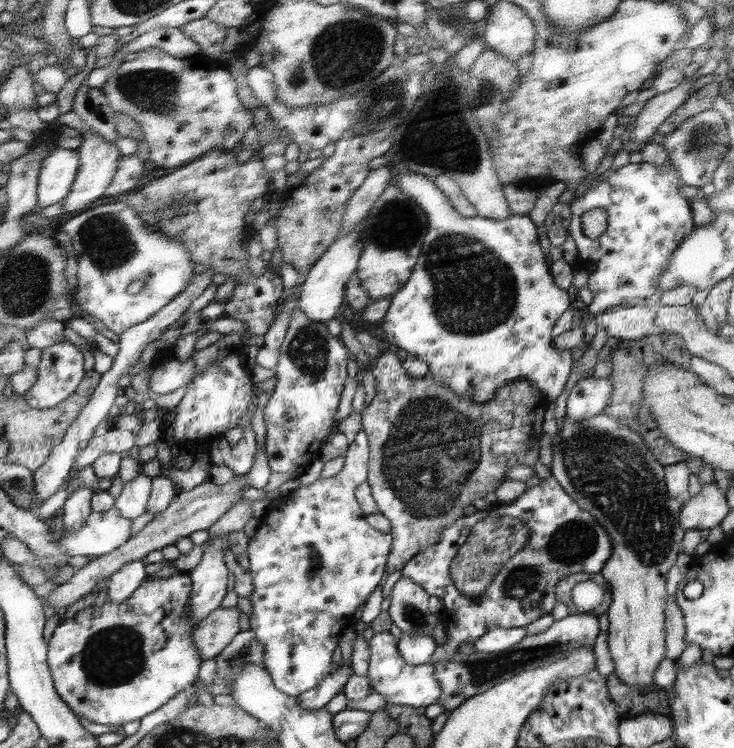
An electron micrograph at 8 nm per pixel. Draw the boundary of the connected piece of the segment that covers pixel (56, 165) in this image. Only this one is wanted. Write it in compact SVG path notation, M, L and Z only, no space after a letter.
M54 149L41 162L37 184L37 204L41 208L56 204L70 194L81 166L77 150Z

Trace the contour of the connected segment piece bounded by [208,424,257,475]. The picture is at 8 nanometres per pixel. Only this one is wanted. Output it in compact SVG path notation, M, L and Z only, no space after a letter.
M246 425L243 429L243 437L237 444L232 446L225 437L217 437L210 443L212 462L215 465L224 465L230 468L236 475L245 475L252 466L256 449L256 434L251 429L251 425Z

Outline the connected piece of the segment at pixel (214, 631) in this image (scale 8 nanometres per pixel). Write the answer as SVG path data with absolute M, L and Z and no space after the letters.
M220 605L196 624L193 632L195 647L203 660L215 659L240 630L241 610Z

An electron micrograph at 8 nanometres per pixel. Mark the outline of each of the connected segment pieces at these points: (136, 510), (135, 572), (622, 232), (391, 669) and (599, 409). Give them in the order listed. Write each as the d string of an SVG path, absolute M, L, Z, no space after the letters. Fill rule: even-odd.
M141 471L133 480L125 483L120 496L116 499L116 507L122 516L125 516L128 520L134 520L147 512L152 481L152 477Z
M134 560L112 573L107 580L107 602L120 604L128 600L132 593L148 578L144 568L143 561Z
M667 159L662 165L645 161L626 164L626 166L599 175L592 180L582 196L572 197L569 203L570 225L567 230L578 249L577 265L590 275L587 288L594 294L594 300L588 306L590 318L619 305L625 307L643 305L685 306L691 304L692 299L696 296L697 289L691 286L678 286L672 290L656 288L656 281L658 281L660 273L664 273L664 269L668 267L670 256L695 228L692 221L691 203L686 197L680 198L680 193L678 193L678 188L686 184L681 184L677 170L673 165L668 166L669 162L670 160ZM595 208L603 208L606 211L608 226L602 236L591 239L583 232L581 218L585 212Z
M390 631L374 633L370 638L369 651L370 660L367 675L371 687L382 694L388 703L420 708L420 706L430 706L443 697L443 690L436 678L433 665L412 666L406 664L398 652L397 639Z
M584 378L568 394L566 421L584 420L603 412L613 394L612 382L607 378Z

